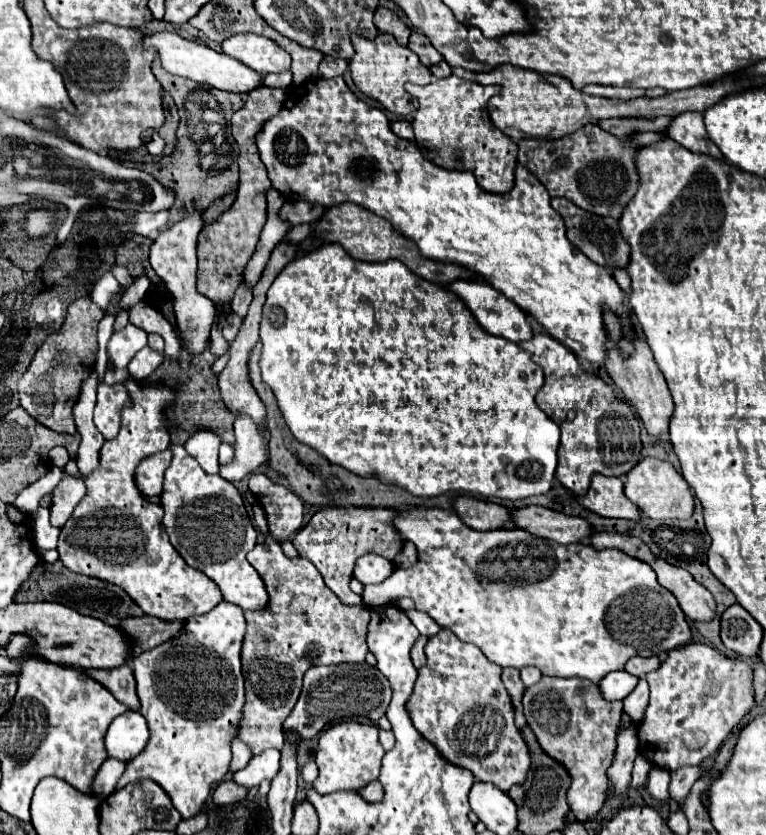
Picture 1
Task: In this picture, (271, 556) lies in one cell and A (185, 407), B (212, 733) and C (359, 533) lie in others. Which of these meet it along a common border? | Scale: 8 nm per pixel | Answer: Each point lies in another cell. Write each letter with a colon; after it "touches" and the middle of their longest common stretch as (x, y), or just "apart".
A: apart
B: touches (242, 672)
C: touches (325, 583)

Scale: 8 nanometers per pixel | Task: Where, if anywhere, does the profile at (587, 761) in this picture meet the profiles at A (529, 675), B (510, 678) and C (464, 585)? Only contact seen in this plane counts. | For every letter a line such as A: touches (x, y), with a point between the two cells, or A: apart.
A: touches (534, 683)
B: touches (522, 706)
C: touches (571, 677)

